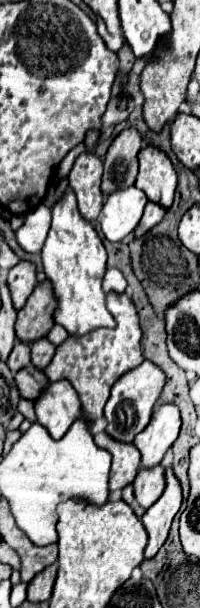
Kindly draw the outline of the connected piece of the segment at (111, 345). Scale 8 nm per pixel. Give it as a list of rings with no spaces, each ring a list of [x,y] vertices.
[[[110,292],[106,296],[106,302],[108,302],[110,314],[116,320],[116,326],[114,328],[98,328],[84,336],[68,336],[56,348],[56,356],[44,370],[48,380],[68,378],[72,382],[72,386],[78,392],[80,402],[82,402],[82,414],[90,422],[104,416],[104,404],[108,402],[112,384],[124,372],[136,368],[144,360],[142,348],[140,348],[142,330],[138,324],[138,312],[136,312],[136,306],[132,304],[132,298],[126,292],[122,292],[122,294]]]

